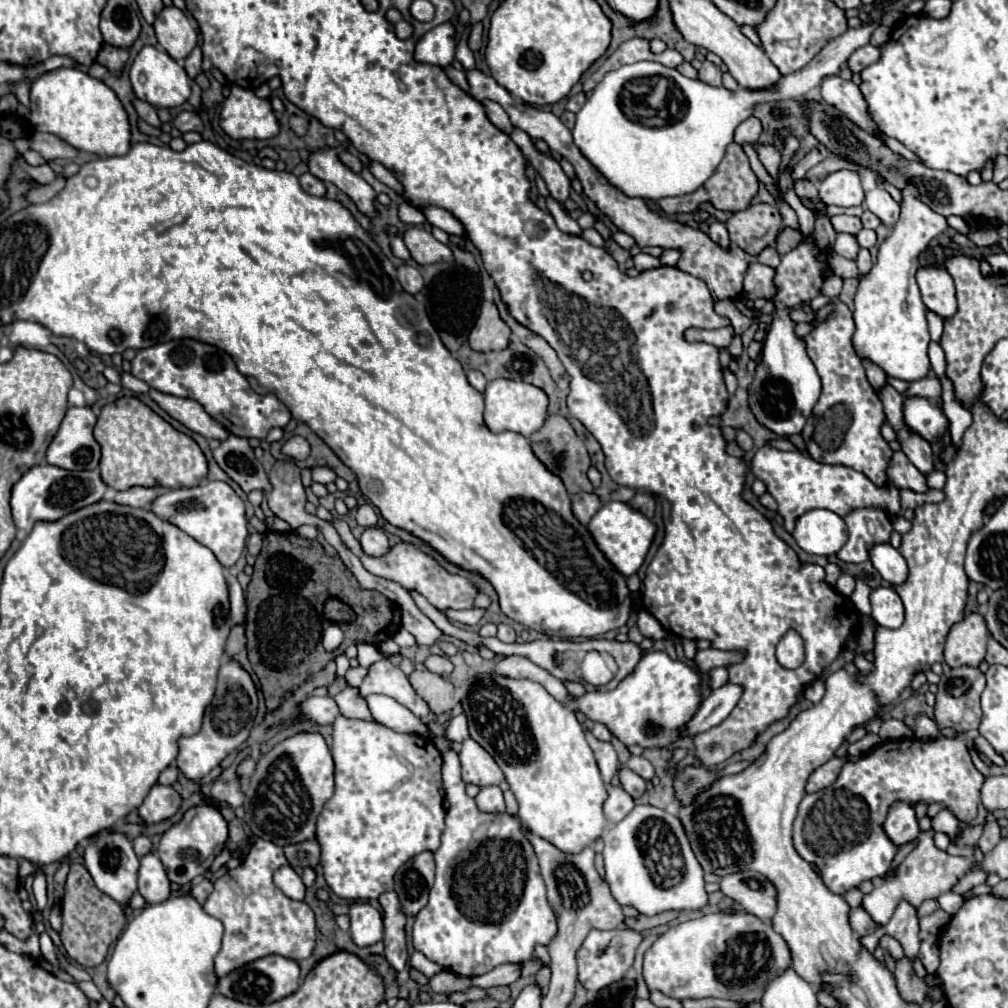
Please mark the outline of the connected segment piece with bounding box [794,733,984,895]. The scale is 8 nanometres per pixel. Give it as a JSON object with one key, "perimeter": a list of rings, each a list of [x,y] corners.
{"perimeter":[[[956,733],[954,737],[940,735],[938,739],[896,739],[880,743],[876,749],[870,751],[870,755],[864,755],[856,763],[844,763],[838,779],[832,783],[832,789],[826,787],[802,799],[794,821],[794,849],[804,861],[818,867],[824,885],[834,895],[844,895],[848,889],[858,887],[866,879],[884,877],[898,851],[898,847],[890,843],[890,839],[882,831],[882,823],[892,803],[904,801],[910,807],[918,803],[942,803],[944,809],[948,809],[960,823],[966,825],[970,825],[978,817],[978,801],[980,789],[984,785],[984,775],[974,767],[968,745],[970,743],[966,733]]]}

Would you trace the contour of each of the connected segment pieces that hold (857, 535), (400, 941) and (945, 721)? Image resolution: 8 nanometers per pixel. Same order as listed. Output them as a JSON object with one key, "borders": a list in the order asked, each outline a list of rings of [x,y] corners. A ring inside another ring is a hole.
{"borders":[[[[876,507],[854,509],[844,517],[850,537],[838,551],[838,559],[846,563],[864,563],[870,559],[870,549],[880,543],[890,543],[892,523],[886,511]]],[[[394,891],[382,893],[378,897],[382,909],[384,909],[384,945],[386,945],[386,959],[392,965],[396,973],[400,973],[406,963],[408,963],[408,953],[406,953],[406,915],[398,911],[398,895]]],[[[958,667],[950,669],[940,677],[938,693],[936,693],[936,705],[934,705],[934,721],[938,729],[954,729],[954,731],[970,731],[978,729],[982,721],[982,709],[980,709],[980,695],[986,687],[986,679],[980,673],[980,669],[974,667]]]]}

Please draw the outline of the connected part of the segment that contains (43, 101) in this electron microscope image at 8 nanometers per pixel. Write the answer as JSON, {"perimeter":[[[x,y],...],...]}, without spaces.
{"perimeter":[[[60,67],[30,85],[30,121],[36,131],[52,133],[78,151],[100,157],[126,155],[131,146],[128,113],[116,93],[100,79],[94,79],[78,69]]]}

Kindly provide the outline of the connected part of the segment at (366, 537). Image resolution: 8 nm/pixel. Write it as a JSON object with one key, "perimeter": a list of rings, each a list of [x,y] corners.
{"perimeter":[[[370,527],[362,533],[360,537],[360,543],[362,543],[362,549],[372,555],[372,557],[382,557],[390,551],[390,543],[388,543],[388,537],[384,533],[384,529],[380,527]]]}

